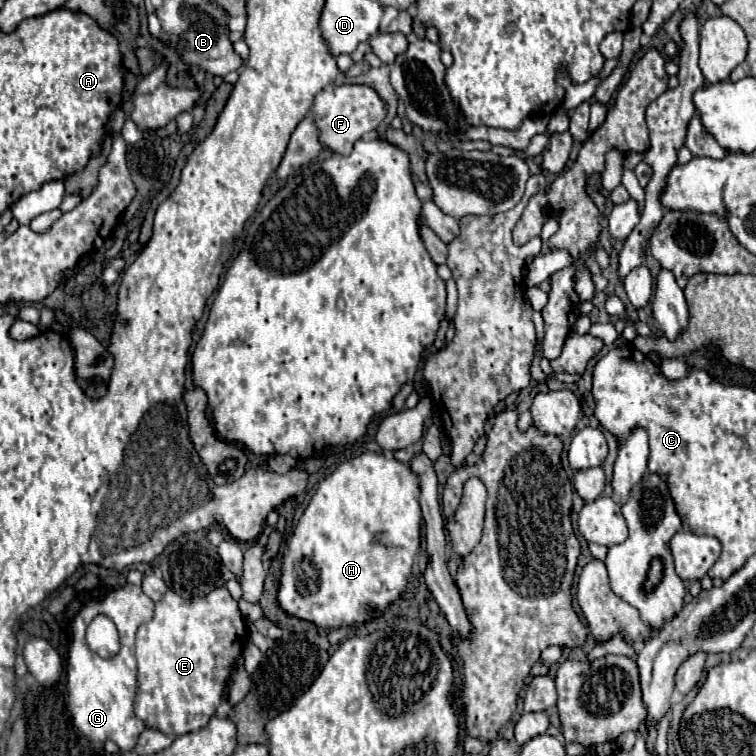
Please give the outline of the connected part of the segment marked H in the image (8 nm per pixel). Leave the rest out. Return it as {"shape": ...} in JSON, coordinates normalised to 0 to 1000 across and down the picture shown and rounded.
{"shape":[[[484,597],[450,612],[444,623],[421,642],[386,705],[381,729],[373,737],[373,761],[365,790],[373,808],[426,832],[474,829],[489,811],[495,811],[495,806],[511,808],[537,779],[537,766],[545,758],[545,745],[556,726],[558,676],[553,655],[556,644],[542,618],[524,607],[511,607],[505,599]]]}

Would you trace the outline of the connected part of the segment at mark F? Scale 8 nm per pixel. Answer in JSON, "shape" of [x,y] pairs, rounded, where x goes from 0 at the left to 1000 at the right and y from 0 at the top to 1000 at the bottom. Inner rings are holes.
{"shape":[[[450,112],[429,118],[418,123],[413,136],[413,157],[421,168],[421,184],[426,194],[450,205],[463,205],[468,187],[474,187],[481,176],[495,173],[505,163],[508,152],[511,136],[487,112]]]}

